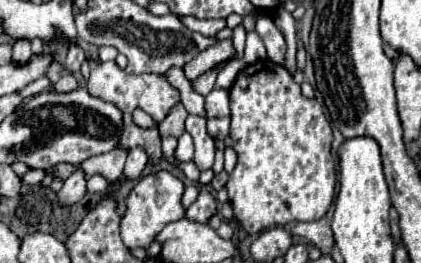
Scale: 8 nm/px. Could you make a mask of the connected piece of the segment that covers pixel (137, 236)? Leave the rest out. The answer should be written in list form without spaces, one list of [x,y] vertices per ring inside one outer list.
[[[158,171],[142,177],[126,199],[126,213],[120,221],[120,235],[126,247],[148,247],[164,225],[184,217],[184,207],[180,203],[184,193],[184,183],[170,171]]]

